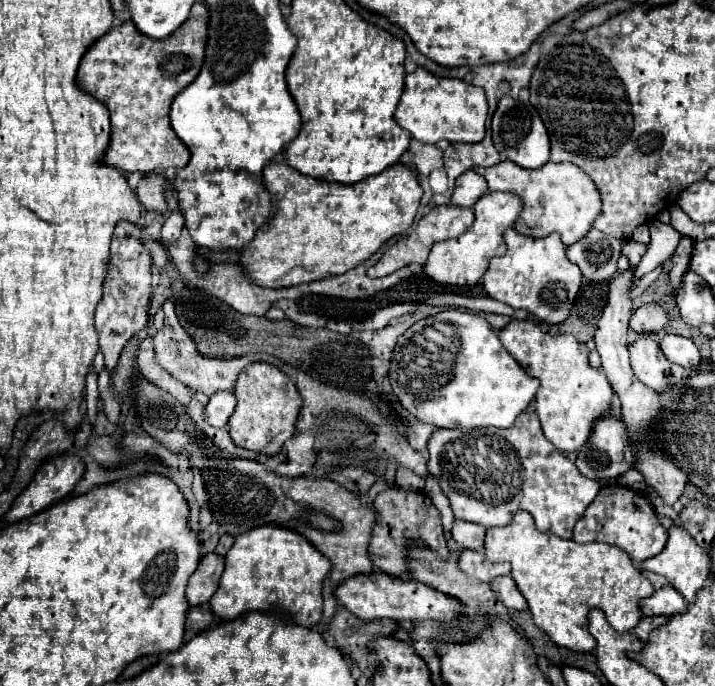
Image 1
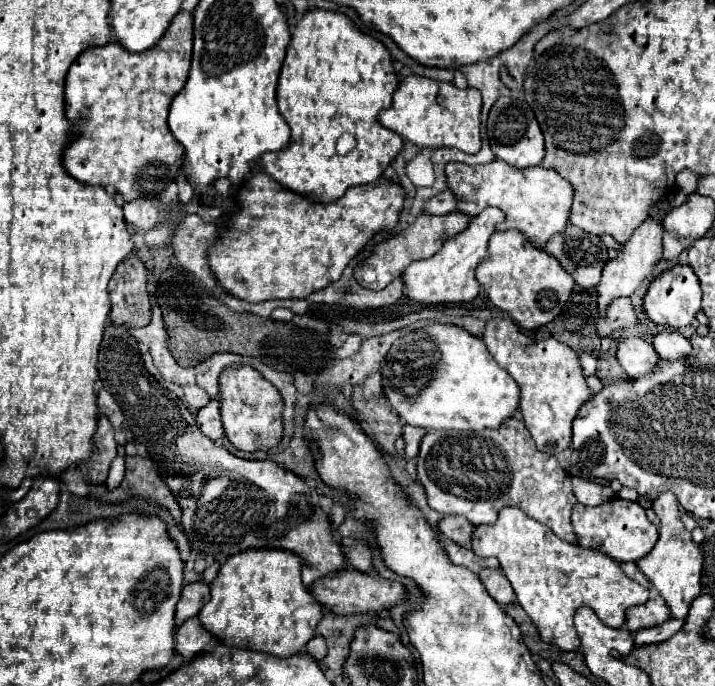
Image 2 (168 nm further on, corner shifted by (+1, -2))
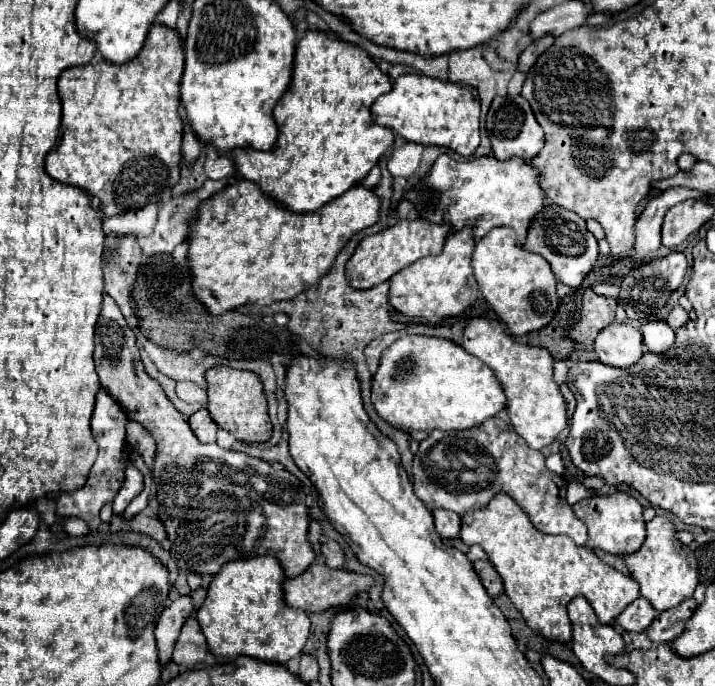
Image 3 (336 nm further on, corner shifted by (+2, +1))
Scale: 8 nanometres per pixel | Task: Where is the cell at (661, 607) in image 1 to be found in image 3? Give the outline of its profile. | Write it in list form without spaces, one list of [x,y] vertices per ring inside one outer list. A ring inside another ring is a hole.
[[[638,597],[616,617],[616,625],[624,631],[646,631],[654,621],[654,617],[656,617],[656,611],[650,607],[650,603]]]

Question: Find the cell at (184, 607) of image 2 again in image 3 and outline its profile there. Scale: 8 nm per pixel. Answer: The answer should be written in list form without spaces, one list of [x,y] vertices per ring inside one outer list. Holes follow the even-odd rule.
[[[188,595],[176,597],[170,607],[166,607],[156,623],[154,637],[156,637],[156,647],[158,647],[158,661],[166,665],[170,661],[170,655],[174,651],[174,643],[178,639],[178,631],[182,629],[182,623],[190,617],[192,613],[192,599]]]

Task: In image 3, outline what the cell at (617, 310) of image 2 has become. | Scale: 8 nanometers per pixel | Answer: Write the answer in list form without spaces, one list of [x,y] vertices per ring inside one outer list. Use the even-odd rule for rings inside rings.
[[[584,289],[582,307],[580,307],[580,321],[572,323],[568,327],[568,337],[584,349],[592,347],[594,335],[598,335],[598,331],[602,331],[602,327],[606,327],[614,321],[616,305],[618,305],[616,299],[598,295],[590,289]]]

